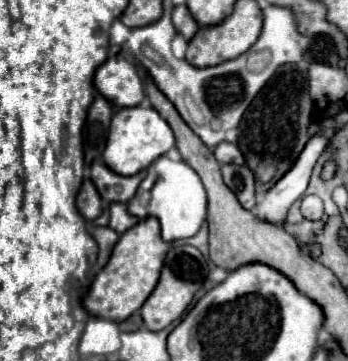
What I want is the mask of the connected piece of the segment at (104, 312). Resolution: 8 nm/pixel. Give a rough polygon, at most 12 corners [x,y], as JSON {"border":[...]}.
{"border":[[155,217],[119,237],[83,309],[115,323],[155,289],[169,245]]}

